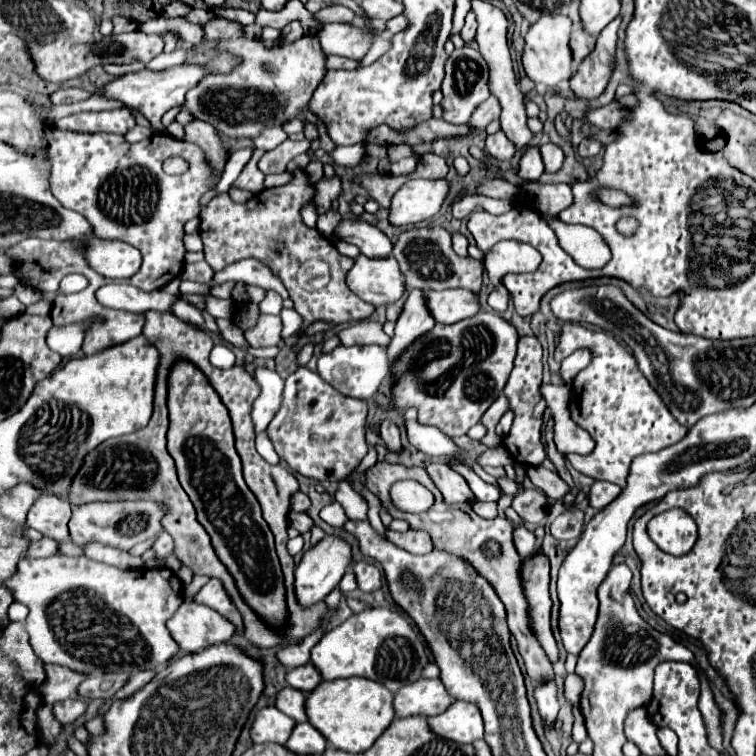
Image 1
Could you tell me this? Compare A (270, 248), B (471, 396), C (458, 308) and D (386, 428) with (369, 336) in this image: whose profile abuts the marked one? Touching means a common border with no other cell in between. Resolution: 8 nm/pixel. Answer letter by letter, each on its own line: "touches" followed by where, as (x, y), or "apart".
A: touches (360, 321)
B: apart
C: apart
D: apart

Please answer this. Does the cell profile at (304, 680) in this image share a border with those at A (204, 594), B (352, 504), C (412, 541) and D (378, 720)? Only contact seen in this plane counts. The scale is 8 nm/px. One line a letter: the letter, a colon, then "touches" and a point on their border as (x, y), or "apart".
A: apart
B: apart
C: apart
D: touches (314, 688)

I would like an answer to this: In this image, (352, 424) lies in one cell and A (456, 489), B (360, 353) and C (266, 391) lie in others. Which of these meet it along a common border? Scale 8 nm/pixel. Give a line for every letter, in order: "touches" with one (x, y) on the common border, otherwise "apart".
A: apart
B: touches (337, 389)
C: touches (279, 407)

